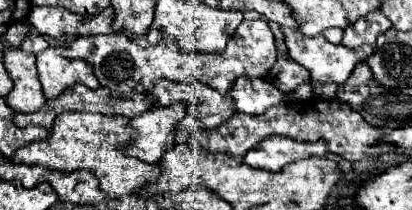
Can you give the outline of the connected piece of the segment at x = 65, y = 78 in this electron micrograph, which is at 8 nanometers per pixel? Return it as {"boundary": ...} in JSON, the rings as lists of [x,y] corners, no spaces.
{"boundary":[[[50,46],[36,56],[38,76],[46,98],[54,98],[74,84],[84,84],[92,90],[100,86],[94,76],[94,68],[90,68],[86,60],[64,58],[62,56],[64,50],[66,50],[64,46],[54,46],[54,48]]]}

